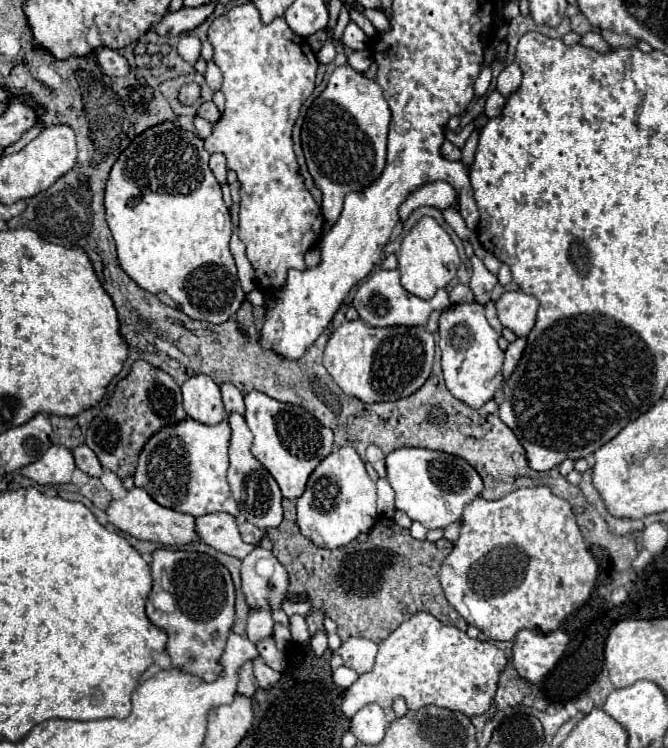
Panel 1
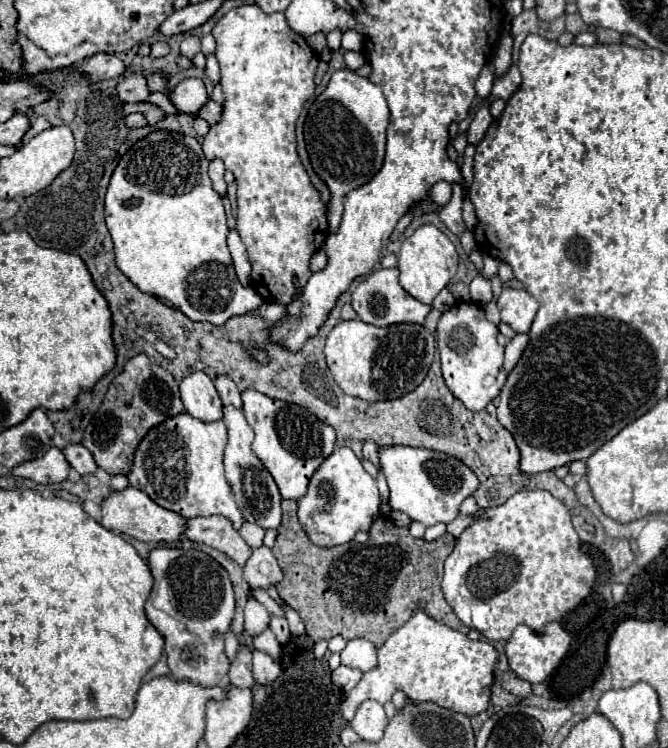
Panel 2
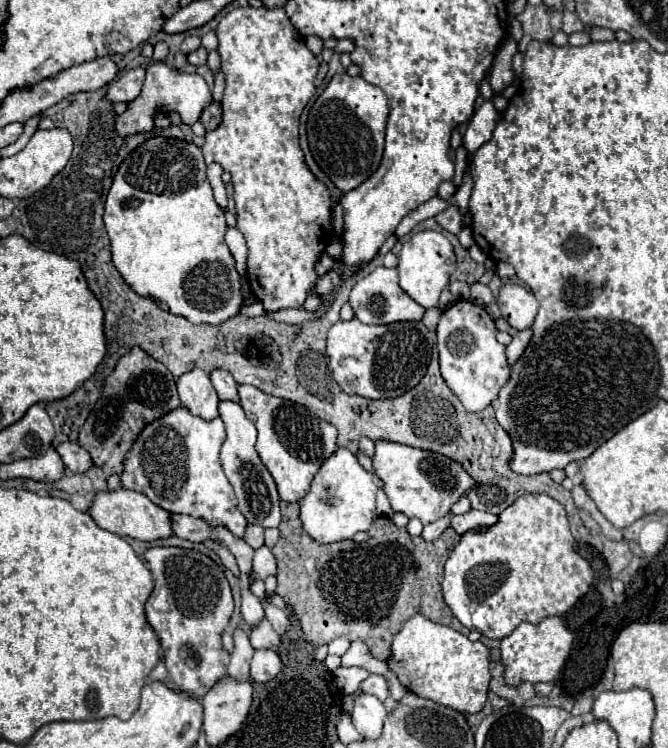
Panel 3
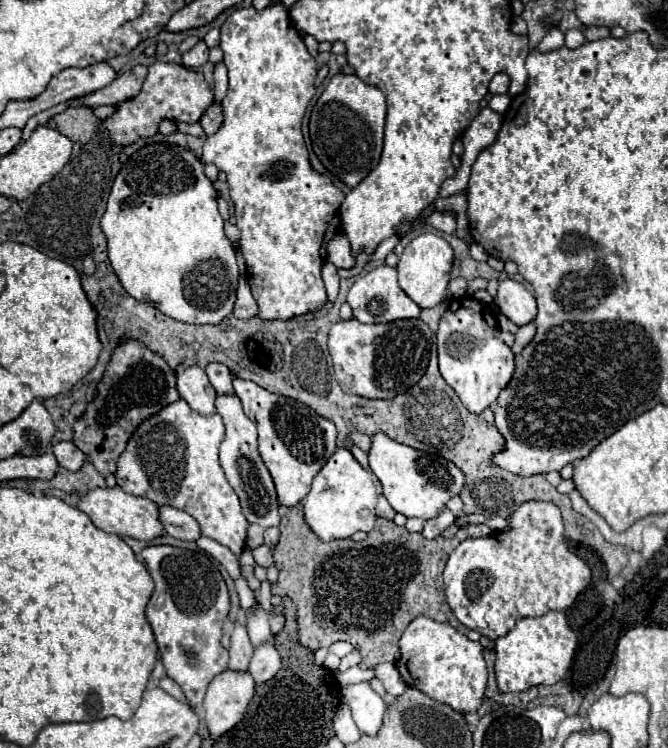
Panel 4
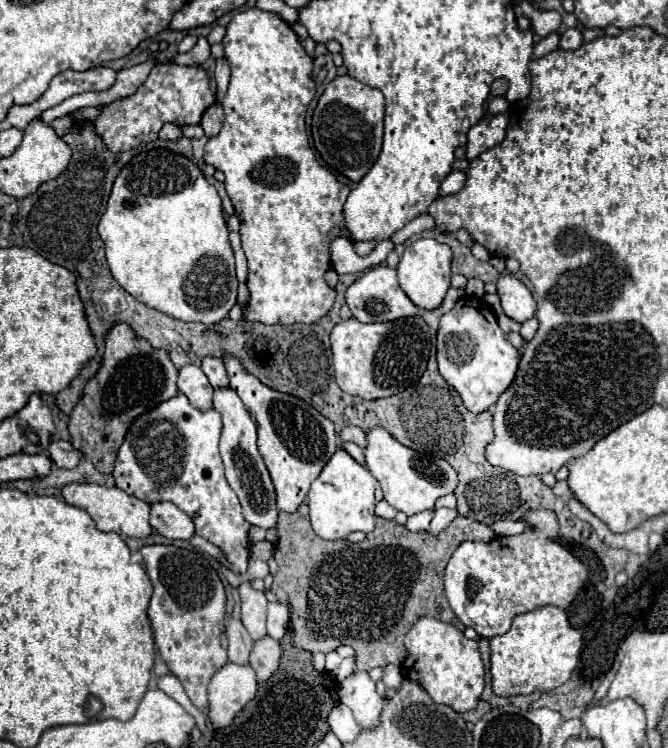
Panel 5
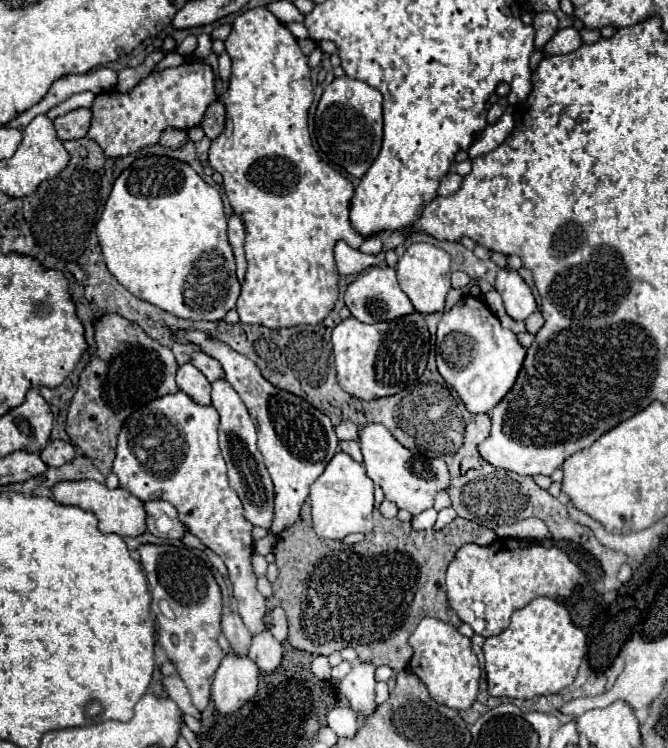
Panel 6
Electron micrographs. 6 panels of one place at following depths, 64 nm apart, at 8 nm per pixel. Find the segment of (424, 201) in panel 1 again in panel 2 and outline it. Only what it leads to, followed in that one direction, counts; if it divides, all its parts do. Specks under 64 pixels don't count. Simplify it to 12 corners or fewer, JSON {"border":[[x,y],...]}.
{"border":[[438,182],[430,198],[442,208],[450,202],[452,186]]}

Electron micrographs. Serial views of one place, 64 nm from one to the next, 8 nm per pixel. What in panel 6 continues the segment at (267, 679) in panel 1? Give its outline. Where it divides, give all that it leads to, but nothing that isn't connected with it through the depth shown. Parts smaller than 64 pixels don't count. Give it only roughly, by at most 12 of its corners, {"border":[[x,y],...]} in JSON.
{"border":[[270,630],[252,636],[248,656],[262,672],[282,662],[282,644]]}

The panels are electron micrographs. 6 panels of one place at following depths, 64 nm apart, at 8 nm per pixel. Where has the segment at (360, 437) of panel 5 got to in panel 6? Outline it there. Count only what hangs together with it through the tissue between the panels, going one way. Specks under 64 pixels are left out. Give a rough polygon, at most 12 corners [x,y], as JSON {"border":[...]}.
{"border":[[348,420],[336,426],[340,440],[358,440],[358,426]]}

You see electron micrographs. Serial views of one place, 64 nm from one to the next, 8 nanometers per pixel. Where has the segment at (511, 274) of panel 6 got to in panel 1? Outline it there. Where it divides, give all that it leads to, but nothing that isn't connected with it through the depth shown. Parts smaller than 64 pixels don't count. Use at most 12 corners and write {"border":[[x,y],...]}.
{"border":[[508,290],[496,302],[502,326],[528,336],[538,300]]}

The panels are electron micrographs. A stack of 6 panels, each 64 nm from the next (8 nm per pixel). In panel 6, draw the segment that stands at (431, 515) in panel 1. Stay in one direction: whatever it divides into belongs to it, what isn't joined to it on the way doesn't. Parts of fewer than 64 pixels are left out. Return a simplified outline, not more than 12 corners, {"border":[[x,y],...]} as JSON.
{"border":[[386,426],[360,430],[364,468],[418,514],[448,488],[442,460],[406,450]]}

